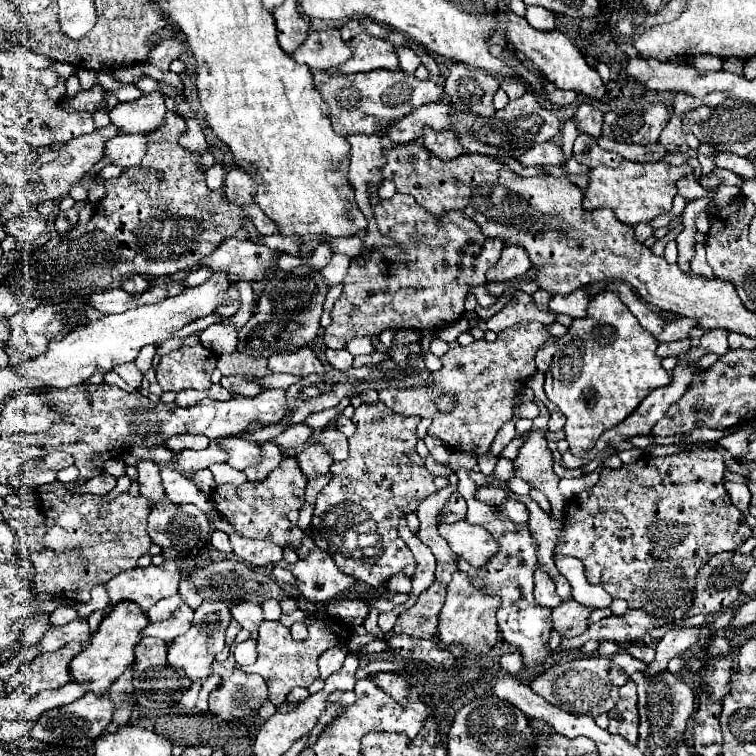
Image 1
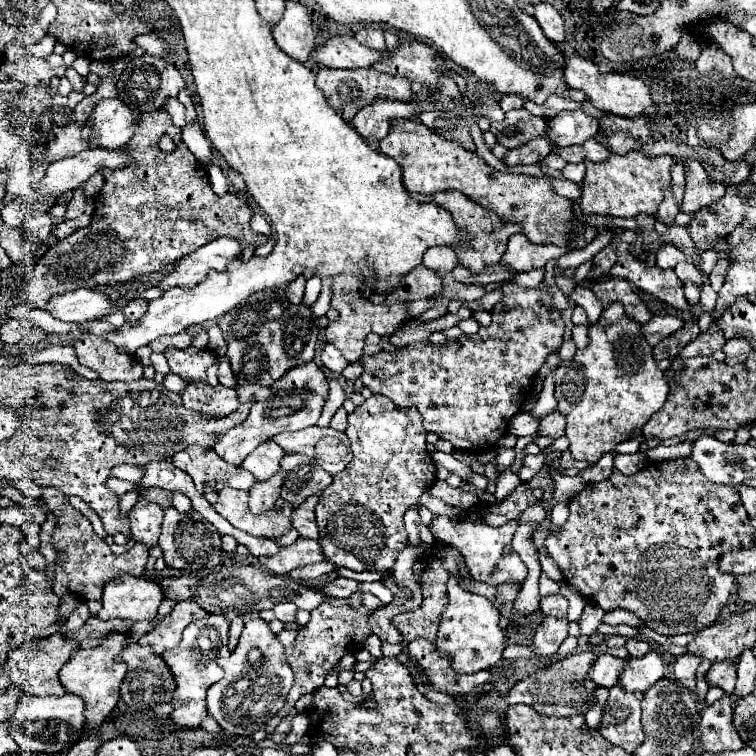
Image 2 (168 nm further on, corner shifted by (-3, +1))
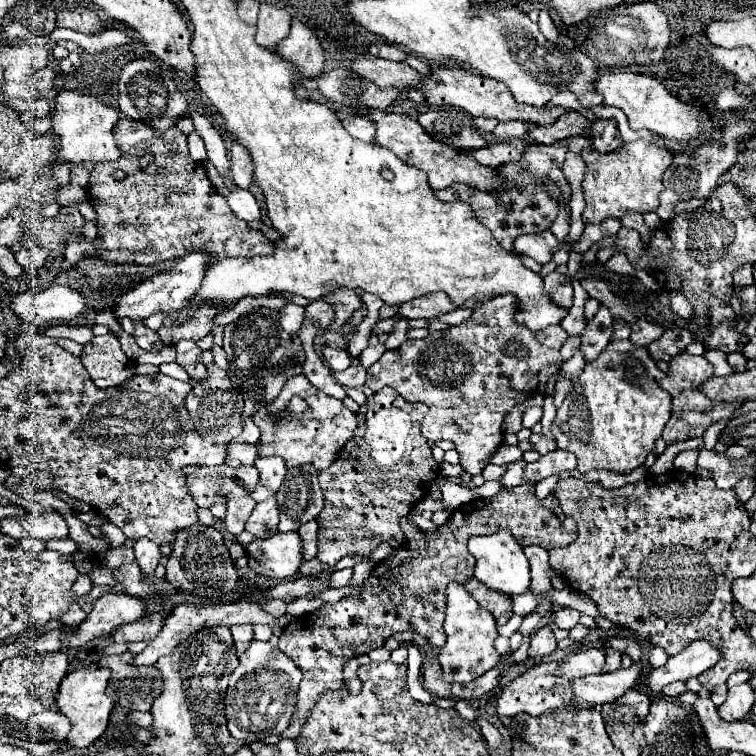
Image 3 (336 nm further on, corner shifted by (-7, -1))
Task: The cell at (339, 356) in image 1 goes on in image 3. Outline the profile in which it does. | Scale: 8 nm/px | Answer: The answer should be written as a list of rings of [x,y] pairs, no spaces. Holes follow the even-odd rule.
[[[326,346],[324,352],[322,352],[322,356],[324,356],[324,362],[326,362],[334,372],[336,372],[336,370],[346,370],[346,368],[350,366],[350,356],[348,356],[346,350],[338,350],[338,348]]]

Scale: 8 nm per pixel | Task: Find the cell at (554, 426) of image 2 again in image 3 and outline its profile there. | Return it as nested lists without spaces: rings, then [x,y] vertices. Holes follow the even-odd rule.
[[[532,434],[530,442],[532,442],[534,450],[538,450],[540,454],[548,454],[548,452],[552,452],[556,448],[556,442],[552,438],[544,436],[544,434]]]

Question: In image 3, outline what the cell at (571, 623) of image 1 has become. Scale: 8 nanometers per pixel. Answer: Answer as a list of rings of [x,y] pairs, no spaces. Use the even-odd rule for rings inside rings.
[[[542,626],[530,640],[530,648],[528,648],[528,656],[532,658],[542,658],[548,656],[556,650],[556,636],[552,632],[550,626]]]

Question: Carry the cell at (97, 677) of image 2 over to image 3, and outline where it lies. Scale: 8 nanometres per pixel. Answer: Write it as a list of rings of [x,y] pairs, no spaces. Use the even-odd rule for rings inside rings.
[[[98,664],[72,670],[64,676],[64,680],[60,684],[56,706],[72,722],[72,730],[68,734],[68,744],[72,744],[72,746],[90,746],[96,738],[100,738],[104,734],[104,730],[108,726],[110,712],[114,708],[114,698],[106,696],[108,680],[110,680],[110,670],[102,668]]]

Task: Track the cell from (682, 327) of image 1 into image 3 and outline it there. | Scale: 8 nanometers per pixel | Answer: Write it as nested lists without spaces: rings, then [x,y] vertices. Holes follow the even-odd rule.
[[[638,320],[638,322],[632,324],[630,328],[632,328],[630,340],[632,340],[634,344],[640,344],[640,346],[652,344],[652,342],[658,340],[658,338],[664,334],[664,330],[666,330],[662,324],[654,324],[654,322],[648,322],[648,320]]]

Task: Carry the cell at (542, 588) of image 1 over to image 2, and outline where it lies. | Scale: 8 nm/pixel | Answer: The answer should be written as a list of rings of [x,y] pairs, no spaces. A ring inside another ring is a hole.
[[[562,594],[548,596],[540,602],[540,610],[544,616],[556,616],[556,618],[566,618],[568,612],[568,600]]]

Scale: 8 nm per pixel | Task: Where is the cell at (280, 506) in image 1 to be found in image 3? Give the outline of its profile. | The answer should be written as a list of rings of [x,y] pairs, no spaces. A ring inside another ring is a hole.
[[[242,496],[242,498],[234,498],[226,504],[226,518],[224,518],[224,526],[230,534],[238,536],[244,526],[246,526],[246,520],[250,516],[254,508],[254,500],[250,496]]]

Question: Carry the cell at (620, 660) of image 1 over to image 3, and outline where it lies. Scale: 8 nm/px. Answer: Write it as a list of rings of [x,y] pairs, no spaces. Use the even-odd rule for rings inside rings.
[[[584,650],[584,652],[574,652],[564,658],[564,668],[560,668],[560,676],[568,676],[570,680],[582,678],[582,676],[596,676],[602,674],[606,662],[606,652],[604,650]]]

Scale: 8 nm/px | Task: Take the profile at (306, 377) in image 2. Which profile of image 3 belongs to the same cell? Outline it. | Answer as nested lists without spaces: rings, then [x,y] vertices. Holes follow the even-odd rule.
[[[304,374],[292,376],[288,384],[284,384],[278,398],[274,398],[266,407],[260,409],[252,418],[256,426],[260,428],[260,456],[280,456],[286,460],[286,466],[302,466],[302,464],[314,464],[318,470],[328,468],[336,460],[336,452],[352,438],[358,416],[344,406],[342,400],[336,400],[332,396],[326,396],[318,388],[314,388]],[[292,396],[300,396],[308,402],[310,412],[302,414],[300,418],[294,418],[284,409]]]

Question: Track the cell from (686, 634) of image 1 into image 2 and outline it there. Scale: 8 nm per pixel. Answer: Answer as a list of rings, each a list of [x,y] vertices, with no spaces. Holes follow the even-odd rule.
[[[648,652],[642,658],[630,658],[620,674],[620,684],[628,692],[644,692],[664,674],[664,658],[658,652]]]

